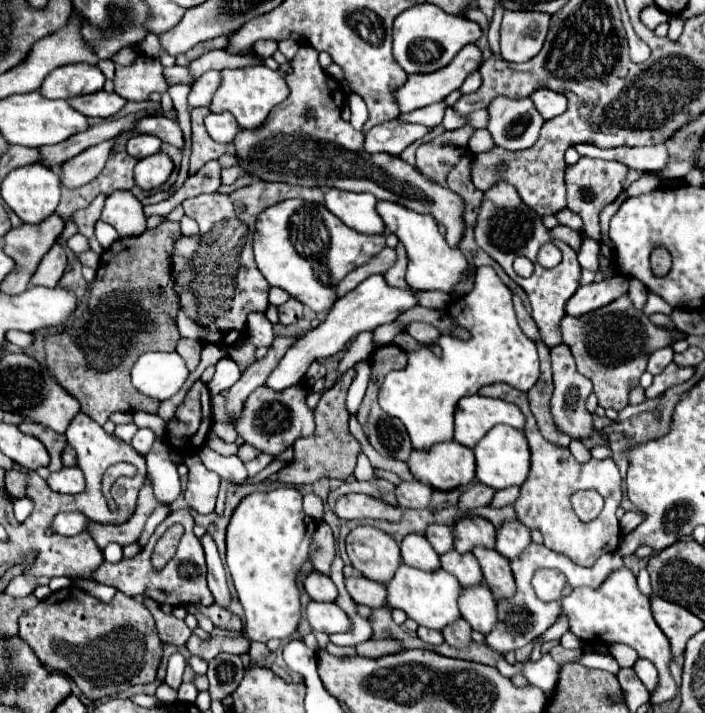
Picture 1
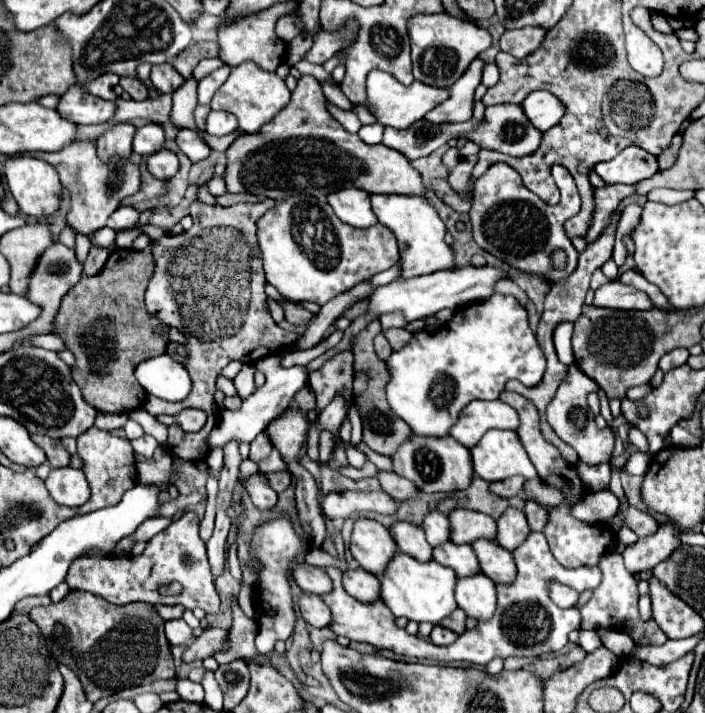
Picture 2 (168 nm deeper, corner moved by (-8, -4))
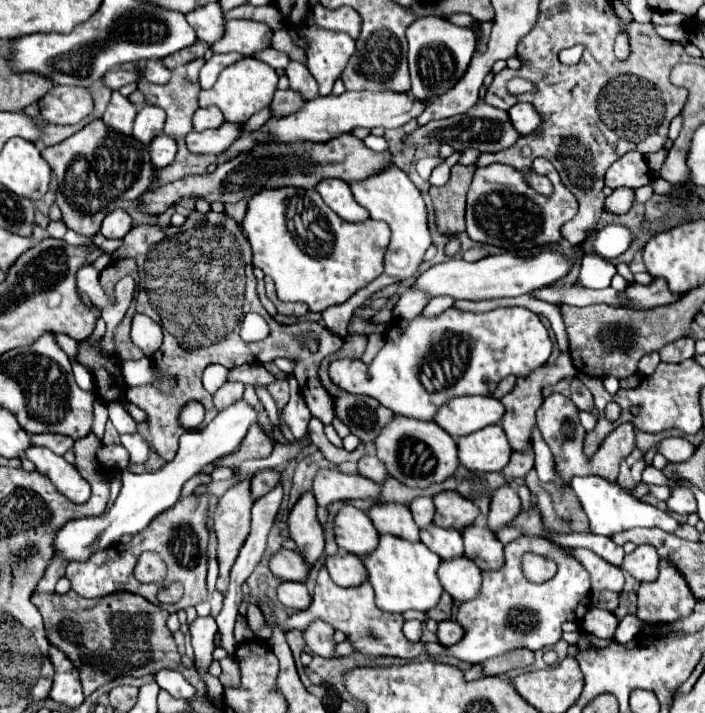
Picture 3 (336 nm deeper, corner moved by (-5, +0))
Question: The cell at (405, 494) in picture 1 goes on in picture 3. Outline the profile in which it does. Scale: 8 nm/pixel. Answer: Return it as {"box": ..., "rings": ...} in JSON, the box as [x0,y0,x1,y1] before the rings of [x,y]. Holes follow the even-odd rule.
{"box":[358,454,388,484],"rings":[[[366,454],[358,460],[358,470],[362,476],[382,484],[386,478],[388,478],[388,472],[386,472],[386,466],[374,456],[374,454]]]}

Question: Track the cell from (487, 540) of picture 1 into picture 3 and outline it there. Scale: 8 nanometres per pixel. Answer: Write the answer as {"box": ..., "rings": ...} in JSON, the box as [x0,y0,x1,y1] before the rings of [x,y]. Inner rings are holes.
{"box":[434,492,480,532],"rings":[[[442,492],[434,496],[434,504],[436,504],[434,524],[440,528],[452,528],[458,532],[474,524],[480,514],[480,510],[472,502],[468,502],[466,498],[454,492]]]}

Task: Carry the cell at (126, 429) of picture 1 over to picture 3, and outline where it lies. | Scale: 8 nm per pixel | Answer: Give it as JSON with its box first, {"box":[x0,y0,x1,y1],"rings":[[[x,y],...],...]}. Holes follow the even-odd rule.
{"box":[108,402,138,434],"rings":[[[112,402],[112,404],[108,404],[108,412],[110,412],[110,420],[112,420],[114,428],[116,428],[120,434],[136,432],[138,422],[136,422],[136,420],[122,408],[120,402]]]}

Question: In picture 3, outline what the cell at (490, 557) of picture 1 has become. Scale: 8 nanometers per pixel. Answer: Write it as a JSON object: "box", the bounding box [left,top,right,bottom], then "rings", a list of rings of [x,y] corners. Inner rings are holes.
{"box":[462,526,504,570],"rings":[[[468,526],[462,530],[466,556],[480,570],[500,570],[504,566],[504,546],[486,526]]]}

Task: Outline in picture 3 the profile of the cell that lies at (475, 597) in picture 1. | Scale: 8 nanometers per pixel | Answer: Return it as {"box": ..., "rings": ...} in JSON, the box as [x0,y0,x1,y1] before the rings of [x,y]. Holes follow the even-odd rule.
{"box":[438,558,482,602],"rings":[[[454,558],[442,562],[438,568],[440,582],[444,590],[454,598],[454,602],[470,602],[478,598],[482,588],[482,572],[470,558]]]}

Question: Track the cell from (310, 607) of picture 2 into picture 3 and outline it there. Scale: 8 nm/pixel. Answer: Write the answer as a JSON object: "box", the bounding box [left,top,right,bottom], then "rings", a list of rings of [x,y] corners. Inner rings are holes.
{"box":[278,582,312,610],"rings":[[[282,582],[278,588],[278,600],[294,610],[306,610],[312,602],[308,588],[302,582]]]}

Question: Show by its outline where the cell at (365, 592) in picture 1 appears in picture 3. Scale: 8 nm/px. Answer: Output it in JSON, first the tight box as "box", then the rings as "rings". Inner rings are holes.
{"box":[326,552,368,588],"rings":[[[348,552],[330,556],[326,560],[326,568],[328,568],[332,580],[342,588],[352,588],[352,586],[360,586],[360,584],[368,582],[368,574],[366,574],[362,560]]]}

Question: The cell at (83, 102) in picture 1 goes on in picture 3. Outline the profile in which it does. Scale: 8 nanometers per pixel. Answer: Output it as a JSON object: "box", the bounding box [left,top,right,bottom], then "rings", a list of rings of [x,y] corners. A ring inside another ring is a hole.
{"box":[42,86,94,124],"rings":[[[54,86],[42,100],[42,118],[50,124],[76,124],[94,110],[94,100],[88,88]]]}

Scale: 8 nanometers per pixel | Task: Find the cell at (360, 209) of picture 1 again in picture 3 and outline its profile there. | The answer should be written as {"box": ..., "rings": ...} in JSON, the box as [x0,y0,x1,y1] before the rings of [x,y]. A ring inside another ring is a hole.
{"box":[318,180,368,222],"rings":[[[322,180],[318,184],[318,194],[324,198],[324,202],[344,220],[350,222],[364,222],[368,216],[368,210],[364,210],[352,196],[350,184],[344,180]]]}

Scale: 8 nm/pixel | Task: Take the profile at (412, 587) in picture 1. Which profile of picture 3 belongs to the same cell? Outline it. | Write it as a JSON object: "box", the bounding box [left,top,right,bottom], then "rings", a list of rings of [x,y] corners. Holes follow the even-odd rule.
{"box":[362,534,442,612],"rings":[[[382,534],[378,548],[362,558],[370,584],[376,592],[376,606],[384,612],[406,612],[406,610],[418,610],[428,612],[438,604],[438,598],[442,596],[442,584],[438,578],[438,566],[442,560],[432,550],[426,550],[422,542],[404,542],[402,538],[394,538],[392,534]]]}

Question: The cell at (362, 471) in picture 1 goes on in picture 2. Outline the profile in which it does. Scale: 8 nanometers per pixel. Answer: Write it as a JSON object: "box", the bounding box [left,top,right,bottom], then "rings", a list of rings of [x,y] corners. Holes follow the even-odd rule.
{"box":[341,440,365,468],"rings":[[[341,440],[341,444],[343,444],[343,450],[345,450],[345,454],[347,454],[347,462],[349,462],[349,466],[355,466],[355,468],[361,468],[363,464],[365,464],[365,454],[363,452],[359,452],[355,446],[351,446],[351,444],[347,444],[347,442],[343,442]]]}

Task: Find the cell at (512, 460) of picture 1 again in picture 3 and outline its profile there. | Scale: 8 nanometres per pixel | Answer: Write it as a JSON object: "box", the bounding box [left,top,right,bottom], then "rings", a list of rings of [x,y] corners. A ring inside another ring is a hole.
{"box":[458,424,512,472],"rings":[[[490,424],[478,430],[476,434],[468,434],[466,438],[458,438],[458,458],[460,464],[472,472],[500,472],[512,456],[512,448],[500,424]]]}

